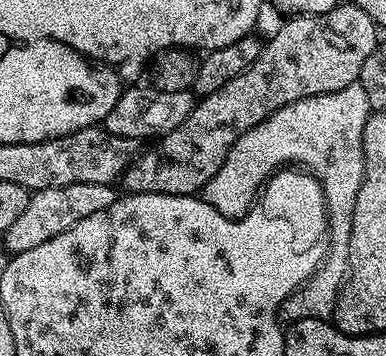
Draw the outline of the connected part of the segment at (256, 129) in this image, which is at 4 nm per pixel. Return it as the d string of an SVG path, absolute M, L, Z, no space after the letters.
M358 81L345 85L345 89L337 89L337 93L321 93L293 101L293 105L277 109L277 113L246 131L229 149L221 169L203 187L202 199L213 205L217 213L227 219L242 219L251 210L263 184L284 165L298 165L322 183L327 203L329 250L314 275L283 302L281 315L287 321L332 318L347 278L353 205L363 180L363 134L370 114L365 89L361 89Z

